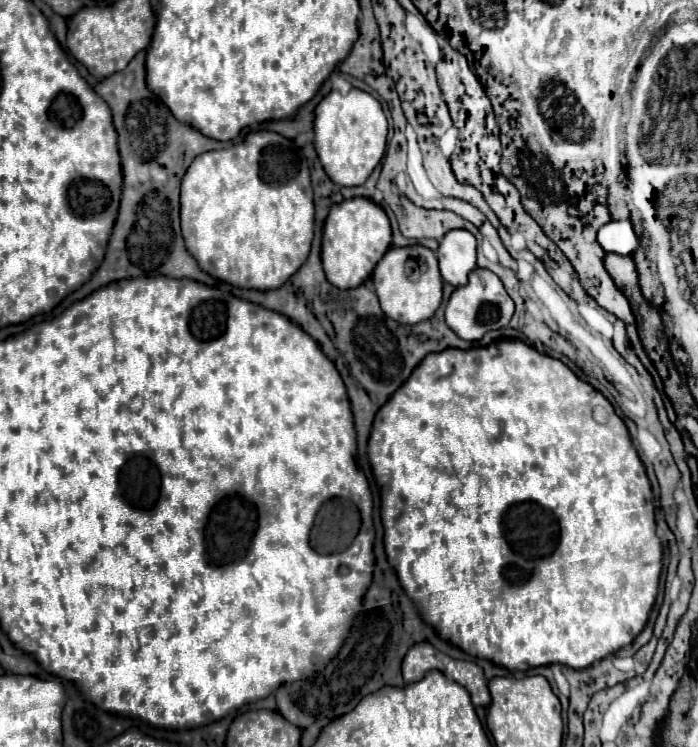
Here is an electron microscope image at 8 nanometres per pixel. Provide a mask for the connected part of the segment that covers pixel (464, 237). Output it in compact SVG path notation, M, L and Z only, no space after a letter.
M451 230L439 242L437 258L441 276L453 286L465 286L469 272L477 266L475 236L467 230Z

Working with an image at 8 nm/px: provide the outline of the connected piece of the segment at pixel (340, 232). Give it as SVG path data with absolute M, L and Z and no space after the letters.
M351 198L335 204L329 210L329 216L323 226L323 244L321 244L321 260L327 280L339 290L351 290L361 286L383 258L383 254L391 246L391 224L381 206L371 202L369 198Z

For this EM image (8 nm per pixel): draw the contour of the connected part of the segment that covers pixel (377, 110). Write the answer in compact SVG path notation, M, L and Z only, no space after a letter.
M353 88L349 94L333 90L315 110L315 150L325 174L339 186L361 186L381 162L387 146L389 124L381 104L367 92Z

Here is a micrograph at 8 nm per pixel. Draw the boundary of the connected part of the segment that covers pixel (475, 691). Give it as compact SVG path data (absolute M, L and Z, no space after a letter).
M457 660L457 676L451 676L449 672L447 672L447 676L469 692L474 706L489 706L491 704L491 694L487 688L485 674L483 674L481 666L477 666L475 662Z

